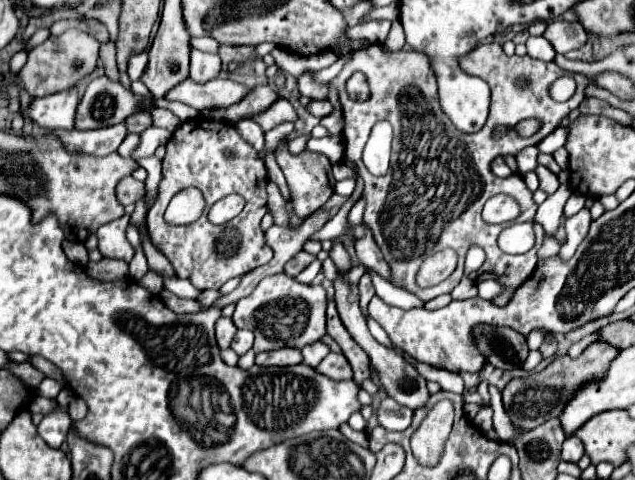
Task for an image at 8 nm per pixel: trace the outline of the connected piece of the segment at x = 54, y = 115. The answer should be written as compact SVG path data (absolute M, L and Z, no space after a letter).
M58 92L44 98L34 98L28 108L20 114L30 118L40 128L50 132L58 130L74 130L74 114L76 114L76 92Z

